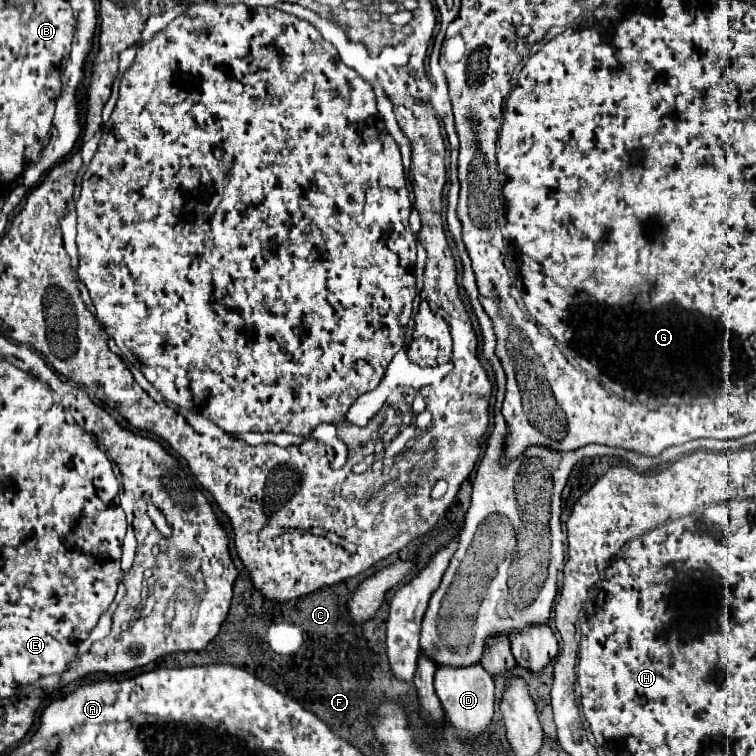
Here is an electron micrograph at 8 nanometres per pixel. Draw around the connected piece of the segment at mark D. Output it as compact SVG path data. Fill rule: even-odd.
M477 662L477 666L439 666L435 672L435 692L441 700L451 726L465 730L467 734L479 734L493 718L495 710L495 686L491 674Z

